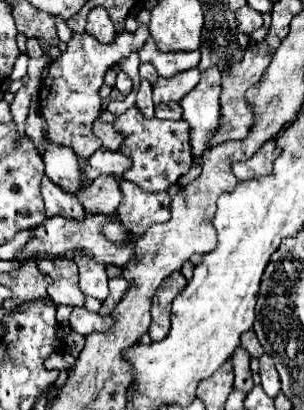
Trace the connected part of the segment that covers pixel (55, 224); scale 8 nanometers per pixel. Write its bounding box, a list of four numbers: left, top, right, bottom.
[17,216,135,266]

